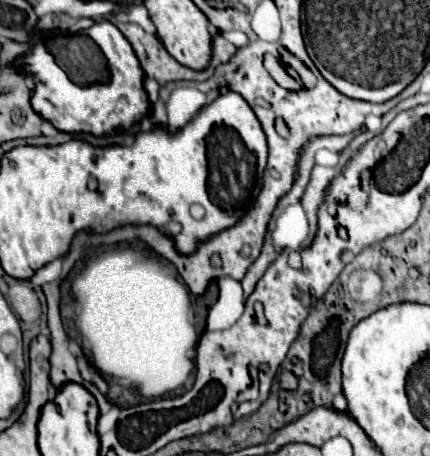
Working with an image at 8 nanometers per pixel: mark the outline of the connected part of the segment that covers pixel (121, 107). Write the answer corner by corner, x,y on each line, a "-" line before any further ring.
107,19
99,21
93,27
89,27
85,34
93,37
93,41
103,49
103,55
107,57
109,71
111,71
111,83
105,87
73,85
67,73
55,63
55,57
47,51
47,45
43,41
37,41
33,49
17,61
17,65
21,65
21,69
33,75
35,79
35,91
31,99
33,109
43,119
53,123
59,131
89,133
95,137
113,135
117,129
129,129
131,125
139,123
145,115
149,115
151,103
143,87
145,73
139,67
139,61
135,59
131,45
127,43
127,39
123,39
123,35
119,35
119,29
111,21

